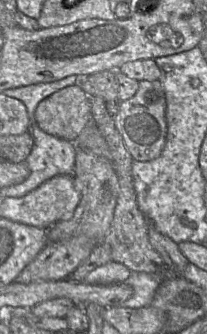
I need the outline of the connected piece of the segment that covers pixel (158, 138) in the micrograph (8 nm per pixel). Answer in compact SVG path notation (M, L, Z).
M160 80L140 81L135 95L119 102L116 127L133 160L146 162L159 157L166 144L166 96Z

